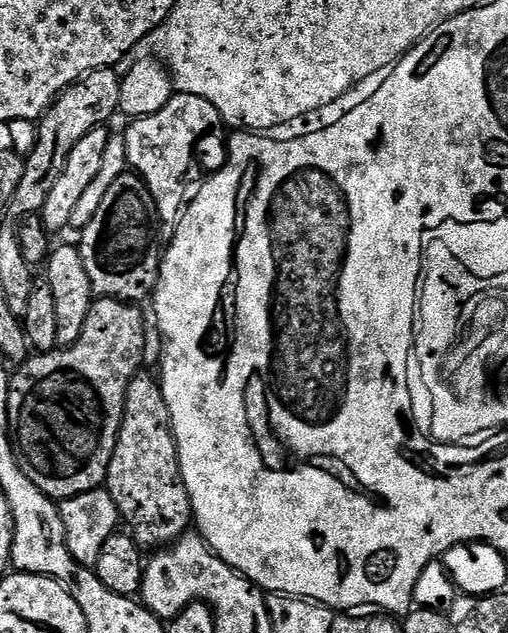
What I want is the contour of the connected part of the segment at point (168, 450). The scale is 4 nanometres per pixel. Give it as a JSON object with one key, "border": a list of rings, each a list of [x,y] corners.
{"border":[[[148,371],[138,373],[127,387],[123,419],[104,488],[114,500],[124,528],[142,550],[156,551],[176,541],[193,521],[189,492],[181,478],[169,408],[163,399],[160,380]]]}

